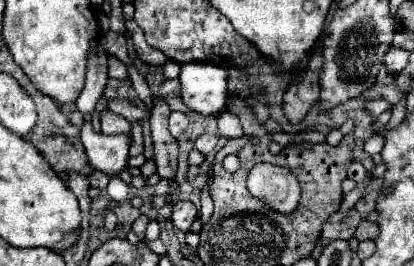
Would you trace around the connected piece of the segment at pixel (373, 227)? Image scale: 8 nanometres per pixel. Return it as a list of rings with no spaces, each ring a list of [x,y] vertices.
[[[361,220],[357,230],[355,230],[355,238],[357,240],[375,240],[379,236],[379,226],[375,222],[369,220]]]

